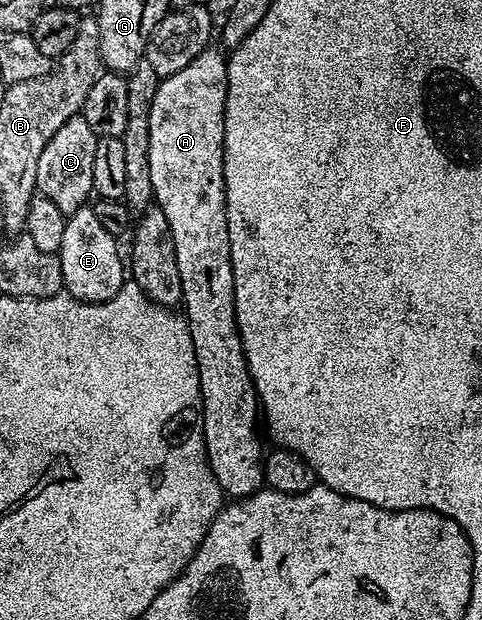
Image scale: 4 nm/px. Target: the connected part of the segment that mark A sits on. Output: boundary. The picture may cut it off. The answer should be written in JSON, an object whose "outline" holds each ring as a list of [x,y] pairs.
{"outline":[[[209,46],[205,48],[190,66],[178,70],[178,74],[170,74],[163,77],[158,86],[158,94],[154,94],[154,102],[150,106],[150,182],[155,207],[166,214],[166,222],[170,222],[170,234],[174,234],[174,250],[178,254],[178,274],[182,277],[182,301],[183,319],[186,321],[186,336],[190,341],[191,355],[196,358],[196,376],[200,379],[200,407],[204,417],[204,454],[206,463],[218,482],[221,493],[233,501],[242,500],[246,496],[252,496],[265,487],[264,462],[262,451],[260,452],[260,440],[256,437],[256,420],[261,419],[262,409],[260,396],[252,381],[253,376],[248,369],[248,363],[244,357],[244,344],[240,340],[240,328],[236,325],[236,299],[234,298],[234,270],[230,258],[230,234],[228,233],[228,203],[224,193],[224,111],[226,110],[226,90],[228,89],[228,61],[225,53],[219,47]]]}

